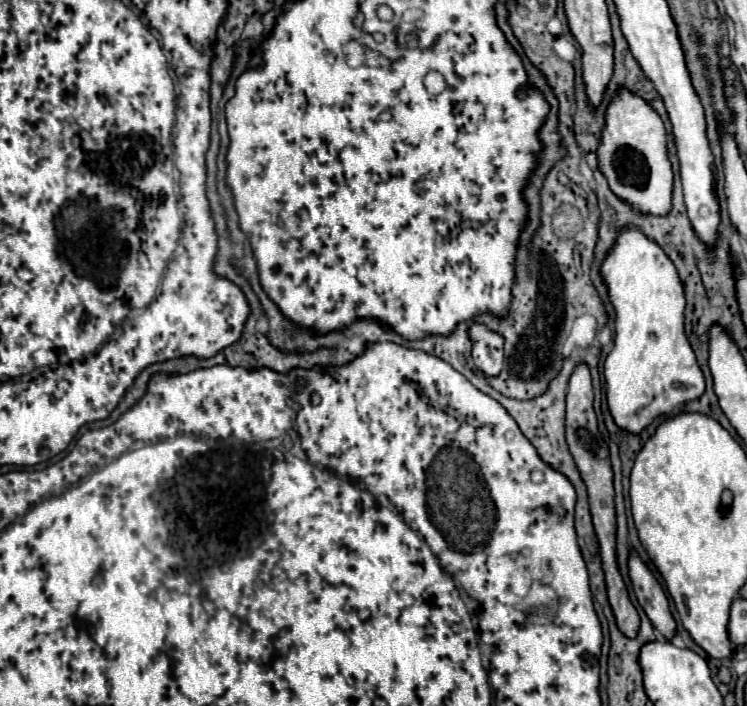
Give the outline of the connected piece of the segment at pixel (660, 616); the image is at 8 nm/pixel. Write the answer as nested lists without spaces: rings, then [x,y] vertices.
[[[630,547],[628,575],[632,579],[636,599],[642,605],[648,619],[652,621],[652,625],[658,629],[658,633],[664,639],[672,639],[674,631],[676,631],[676,623],[670,615],[668,599],[664,595],[664,589],[658,583],[658,579],[654,577],[654,573],[648,569],[648,565],[640,559],[640,555],[634,547]]]

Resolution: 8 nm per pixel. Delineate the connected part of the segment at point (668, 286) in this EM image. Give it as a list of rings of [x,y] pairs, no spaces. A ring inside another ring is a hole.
[[[634,225],[618,231],[600,275],[616,311],[614,347],[604,361],[608,411],[620,429],[640,435],[662,413],[698,399],[706,387],[684,333],[684,285],[666,251]]]

